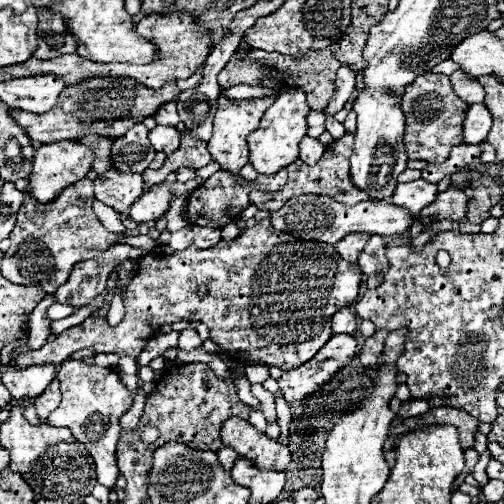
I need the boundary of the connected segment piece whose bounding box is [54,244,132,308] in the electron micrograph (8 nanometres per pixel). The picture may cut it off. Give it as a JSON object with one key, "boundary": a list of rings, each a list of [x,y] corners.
{"boundary":[[[116,244],[116,246],[108,248],[104,254],[100,254],[98,258],[76,264],[68,282],[56,290],[56,294],[54,294],[56,302],[72,304],[76,308],[90,304],[90,300],[94,300],[96,296],[106,292],[108,276],[122,260],[128,258],[130,250],[132,250],[132,246],[128,246],[128,244]]]}

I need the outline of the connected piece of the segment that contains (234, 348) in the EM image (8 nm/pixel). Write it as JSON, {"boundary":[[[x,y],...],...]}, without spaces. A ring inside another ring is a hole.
{"boundary":[[[264,218],[254,228],[248,228],[232,242],[220,242],[214,248],[198,250],[172,250],[170,246],[158,244],[150,254],[138,260],[138,272],[130,278],[126,288],[126,316],[118,326],[110,326],[106,318],[90,316],[86,322],[64,330],[54,342],[46,342],[40,350],[28,350],[10,360],[16,368],[28,368],[34,364],[54,364],[60,366],[70,354],[82,348],[94,348],[96,352],[112,352],[118,356],[138,358],[146,342],[164,326],[178,318],[190,322],[204,322],[210,328],[210,338],[214,344],[224,346],[228,356],[236,364],[268,364],[282,370],[294,370],[308,362],[332,336],[332,316],[356,302],[362,284],[362,272],[358,264],[346,262],[330,244],[324,242],[304,242],[292,234],[284,234],[272,228],[270,218]],[[200,284],[210,288],[208,296],[200,296],[196,290]]]}

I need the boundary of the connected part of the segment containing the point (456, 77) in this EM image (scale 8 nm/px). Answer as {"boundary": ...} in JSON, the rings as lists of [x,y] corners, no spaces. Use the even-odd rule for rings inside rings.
{"boundary":[[[456,70],[452,76],[452,88],[454,92],[468,104],[476,104],[476,102],[482,102],[484,100],[484,88],[478,84],[476,78],[472,76],[464,76],[464,72]]]}

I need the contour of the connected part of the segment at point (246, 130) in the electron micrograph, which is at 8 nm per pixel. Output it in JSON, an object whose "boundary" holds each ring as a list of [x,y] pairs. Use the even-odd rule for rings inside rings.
{"boundary":[[[226,96],[218,98],[218,110],[214,118],[214,132],[208,142],[208,152],[212,154],[212,160],[220,164],[222,170],[237,174],[239,170],[248,164],[248,134],[254,132],[260,124],[262,114],[274,104],[276,96],[264,96],[254,100],[230,100]]]}

